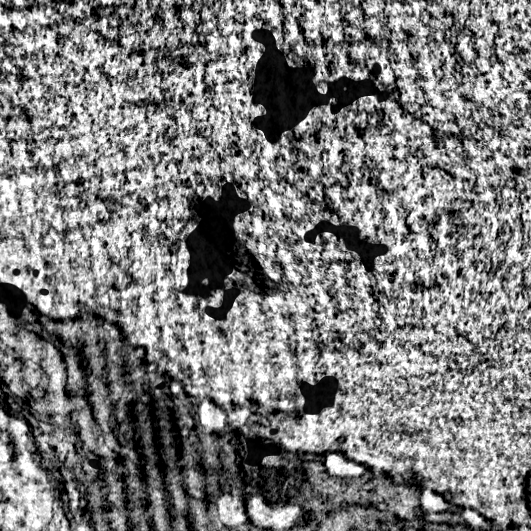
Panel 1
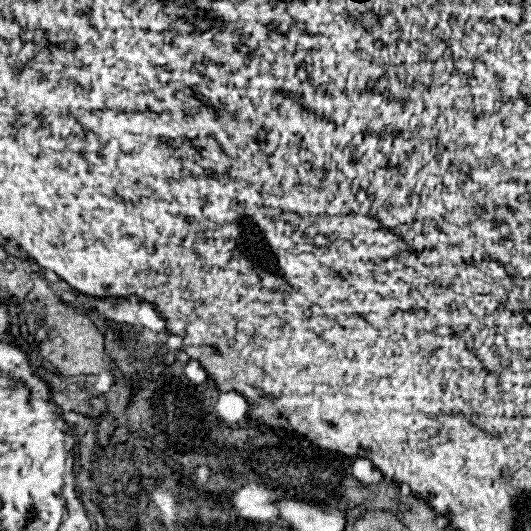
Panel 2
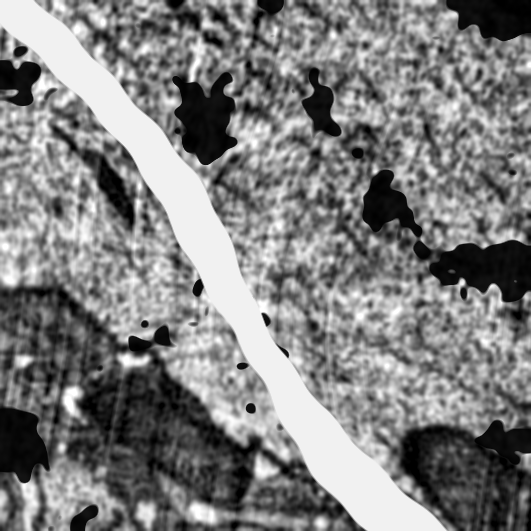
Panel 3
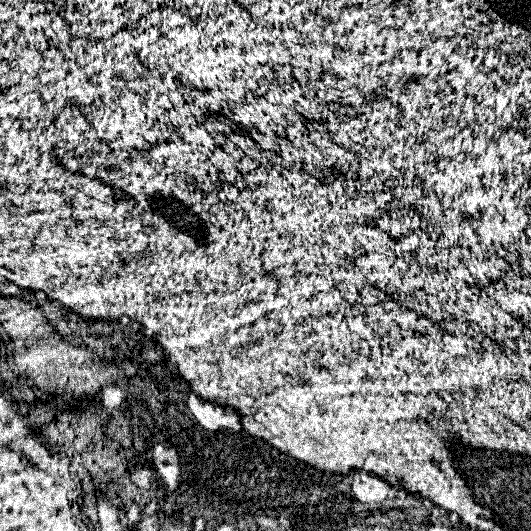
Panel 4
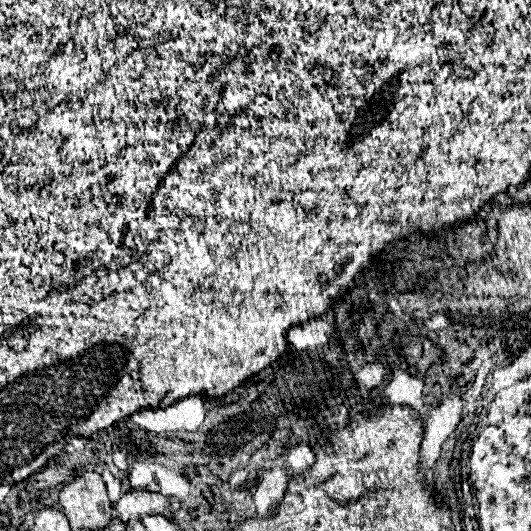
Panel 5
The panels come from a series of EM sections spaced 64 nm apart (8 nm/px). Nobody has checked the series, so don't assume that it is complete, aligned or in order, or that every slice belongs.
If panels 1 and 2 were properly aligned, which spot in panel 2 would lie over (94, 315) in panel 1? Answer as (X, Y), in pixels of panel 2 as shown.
(130, 301)

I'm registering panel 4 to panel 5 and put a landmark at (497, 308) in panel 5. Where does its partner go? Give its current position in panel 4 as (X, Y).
(66, 377)

